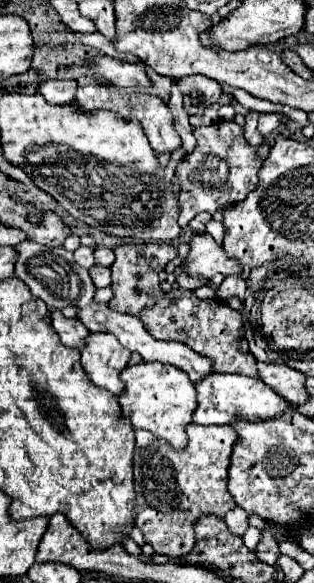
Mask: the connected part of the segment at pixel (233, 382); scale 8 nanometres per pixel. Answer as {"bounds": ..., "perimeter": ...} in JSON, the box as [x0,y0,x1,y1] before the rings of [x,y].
{"bounds":[194,373,296,425],"perimeter":[[[214,373],[202,379],[200,383],[196,383],[196,391],[198,391],[198,407],[194,411],[194,423],[198,425],[230,425],[234,421],[268,421],[274,419],[276,415],[296,409],[296,405],[280,397],[262,379],[254,379],[246,375]]]}

